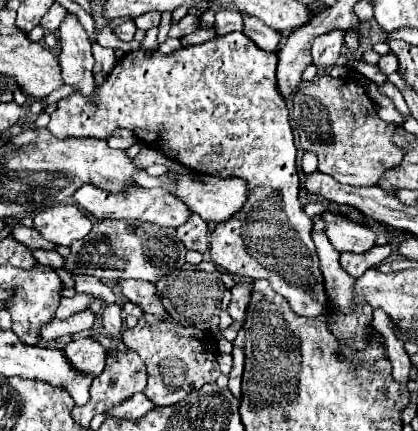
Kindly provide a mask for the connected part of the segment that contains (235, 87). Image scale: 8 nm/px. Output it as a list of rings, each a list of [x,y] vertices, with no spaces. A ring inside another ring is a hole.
[[[231,32],[231,34],[225,34],[225,36],[217,36],[205,44],[199,44],[199,46],[185,46],[185,48],[179,48],[171,54],[161,54],[161,52],[149,52],[149,50],[135,50],[135,52],[129,52],[125,54],[125,58],[117,60],[115,68],[111,70],[111,74],[107,76],[105,84],[101,84],[97,88],[97,100],[87,100],[85,96],[81,94],[71,94],[67,98],[61,98],[57,102],[57,110],[51,114],[51,122],[49,122],[49,132],[53,132],[53,136],[57,138],[81,138],[81,136],[91,136],[91,138],[109,138],[117,128],[127,128],[131,130],[139,140],[145,142],[145,146],[153,148],[153,150],[159,150],[161,154],[165,154],[167,158],[173,158],[177,160],[179,164],[199,172],[199,174],[211,174],[211,176],[221,176],[221,178],[229,178],[229,176],[237,176],[237,178],[243,178],[247,180],[249,184],[249,190],[251,190],[251,196],[249,200],[245,202],[243,210],[237,212],[233,218],[229,218],[227,222],[221,222],[217,224],[217,228],[213,230],[213,234],[209,236],[209,244],[211,244],[211,260],[225,268],[227,272],[233,272],[233,274],[239,274],[239,276],[245,276],[245,278],[251,278],[251,280],[257,280],[257,278],[265,278],[271,282],[273,290],[281,296],[285,296],[293,308],[293,312],[297,312],[299,316],[307,316],[307,318],[323,318],[323,320],[329,320],[331,312],[329,312],[329,300],[325,300],[325,294],[323,294],[323,276],[321,276],[321,268],[319,268],[319,258],[317,258],[317,252],[313,248],[313,240],[311,240],[311,232],[309,228],[313,226],[309,216],[303,212],[301,204],[299,204],[299,174],[297,174],[297,164],[295,164],[295,158],[297,158],[297,148],[295,148],[295,136],[293,136],[293,130],[291,130],[291,124],[289,124],[289,110],[287,110],[287,104],[281,96],[281,92],[277,92],[277,54],[275,52],[261,52],[261,48],[257,48],[257,44],[253,44],[253,40],[249,40],[243,32]]]

